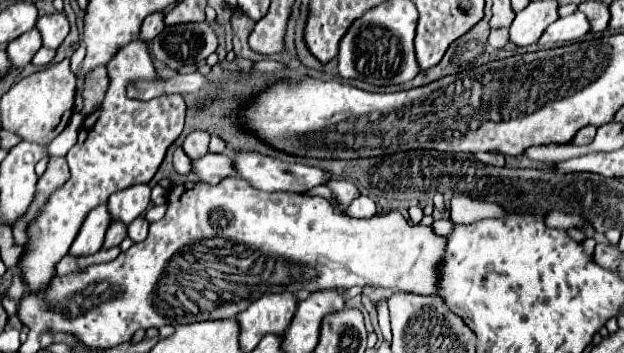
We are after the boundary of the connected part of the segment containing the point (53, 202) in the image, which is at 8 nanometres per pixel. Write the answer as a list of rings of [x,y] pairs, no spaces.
[[[131,41],[123,45],[107,63],[107,71],[111,85],[103,105],[85,117],[79,141],[67,153],[71,179],[63,189],[57,189],[51,195],[39,219],[29,229],[29,243],[25,245],[27,253],[23,253],[19,265],[29,291],[39,291],[49,285],[57,261],[67,255],[91,207],[105,203],[115,191],[127,189],[135,183],[149,183],[165,159],[169,145],[175,143],[183,131],[185,101],[181,95],[161,95],[151,101],[131,101],[125,95],[125,87],[131,81],[157,77],[147,43]]]

